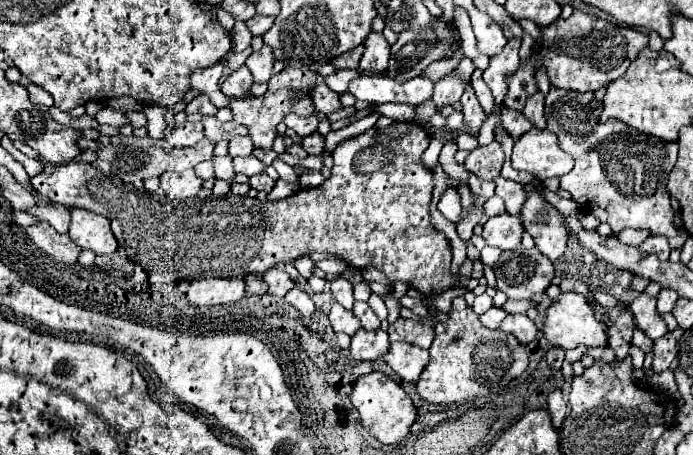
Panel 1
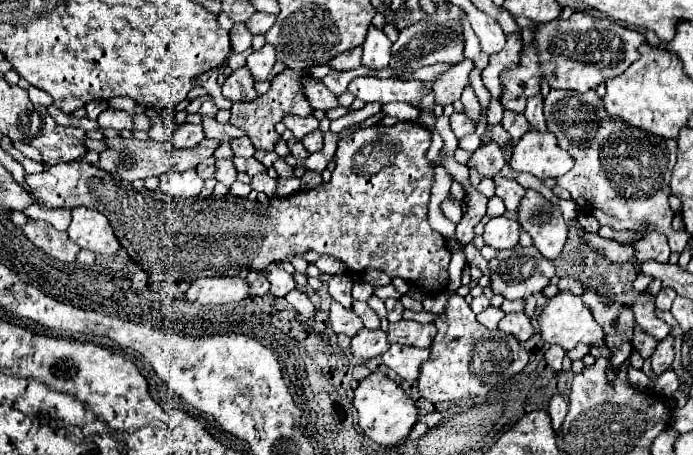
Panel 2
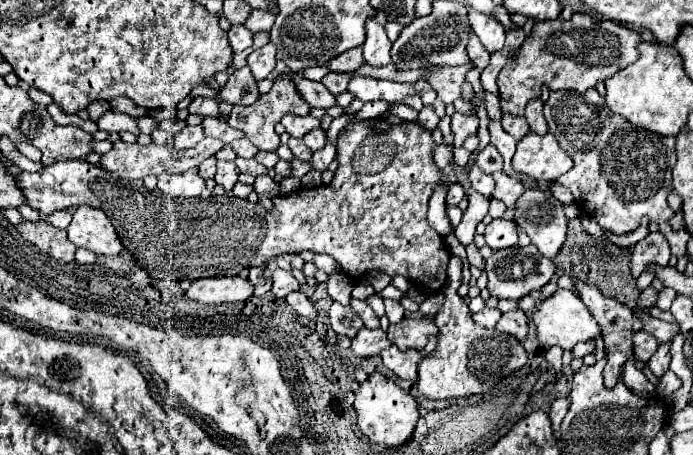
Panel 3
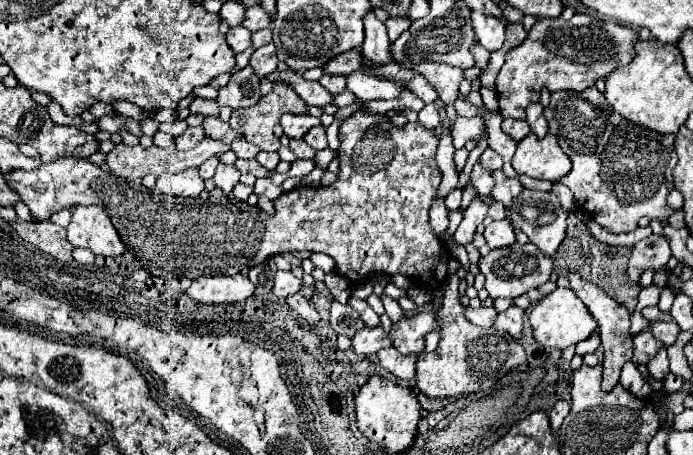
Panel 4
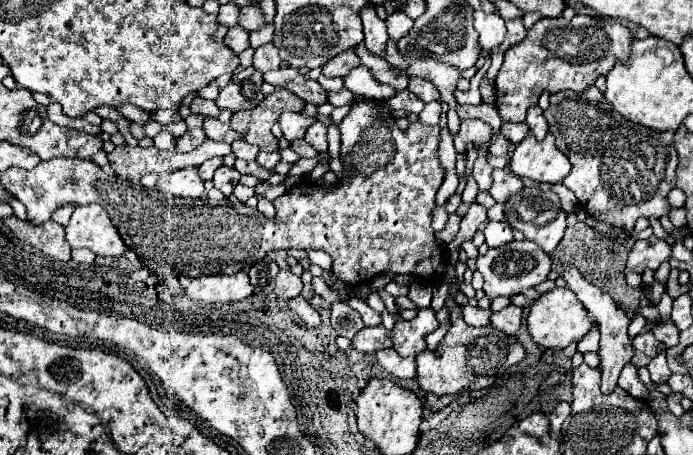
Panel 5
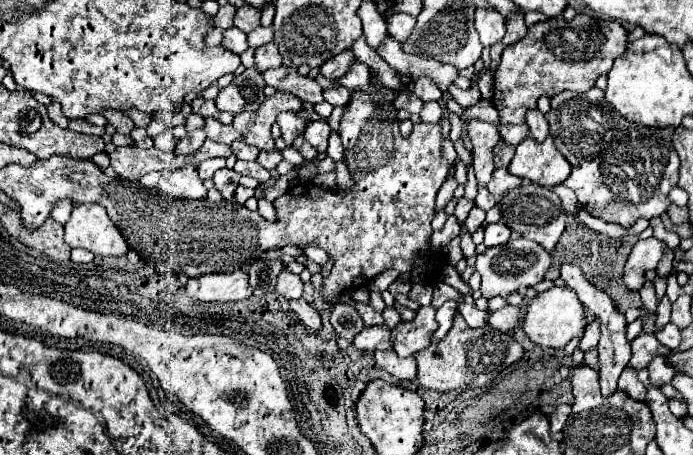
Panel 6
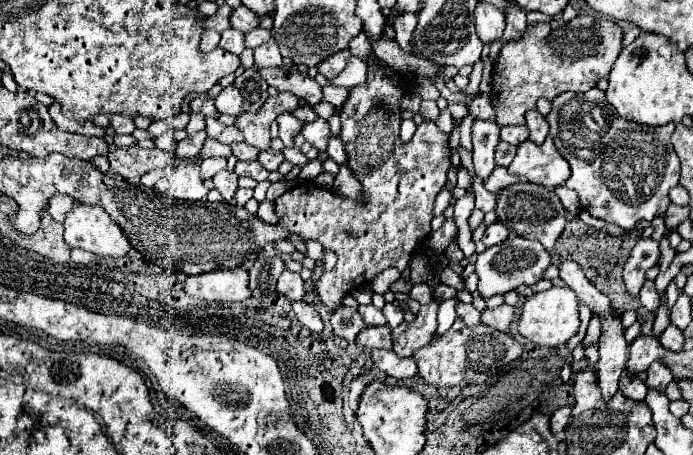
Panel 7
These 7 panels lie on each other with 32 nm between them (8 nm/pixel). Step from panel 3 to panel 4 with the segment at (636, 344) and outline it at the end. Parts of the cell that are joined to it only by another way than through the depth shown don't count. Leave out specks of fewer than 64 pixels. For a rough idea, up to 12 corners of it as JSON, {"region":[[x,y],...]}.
{"region":[[651,332],[633,336],[634,364],[647,363],[660,343]]}

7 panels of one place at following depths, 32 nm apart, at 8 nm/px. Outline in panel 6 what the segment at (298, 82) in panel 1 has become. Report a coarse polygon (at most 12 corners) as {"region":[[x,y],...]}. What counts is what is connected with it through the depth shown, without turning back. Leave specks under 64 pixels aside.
{"region":[[276,90],[258,110],[238,112],[232,128],[248,144],[274,150],[270,128],[284,110],[302,100]]}

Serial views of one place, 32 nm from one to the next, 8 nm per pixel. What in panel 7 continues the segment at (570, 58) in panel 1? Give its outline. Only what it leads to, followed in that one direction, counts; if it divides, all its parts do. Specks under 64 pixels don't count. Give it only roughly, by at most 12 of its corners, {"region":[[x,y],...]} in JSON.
{"region":[[576,16],[500,50],[492,106],[524,124],[538,98],[588,92],[624,30]]}

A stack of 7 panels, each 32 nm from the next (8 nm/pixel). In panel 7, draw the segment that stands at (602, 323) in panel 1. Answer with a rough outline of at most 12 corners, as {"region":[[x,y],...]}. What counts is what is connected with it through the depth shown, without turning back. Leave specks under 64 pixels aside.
{"region":[[570,288],[536,292],[522,304],[518,330],[560,348],[580,328]]}

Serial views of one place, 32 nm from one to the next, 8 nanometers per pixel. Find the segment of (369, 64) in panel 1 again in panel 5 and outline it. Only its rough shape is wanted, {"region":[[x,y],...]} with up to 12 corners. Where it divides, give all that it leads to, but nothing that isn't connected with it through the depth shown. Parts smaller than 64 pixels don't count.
{"region":[[368,6],[362,12],[364,46],[386,58],[386,24]]}

